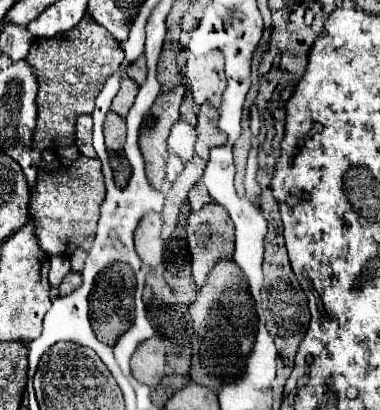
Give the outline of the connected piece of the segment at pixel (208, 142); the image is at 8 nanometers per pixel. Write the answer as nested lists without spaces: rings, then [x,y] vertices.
[[[210,103],[200,105],[196,133],[198,133],[196,153],[204,161],[208,161],[208,153],[212,147],[220,147],[226,143],[226,135],[218,129],[218,109],[214,105],[210,105]]]

